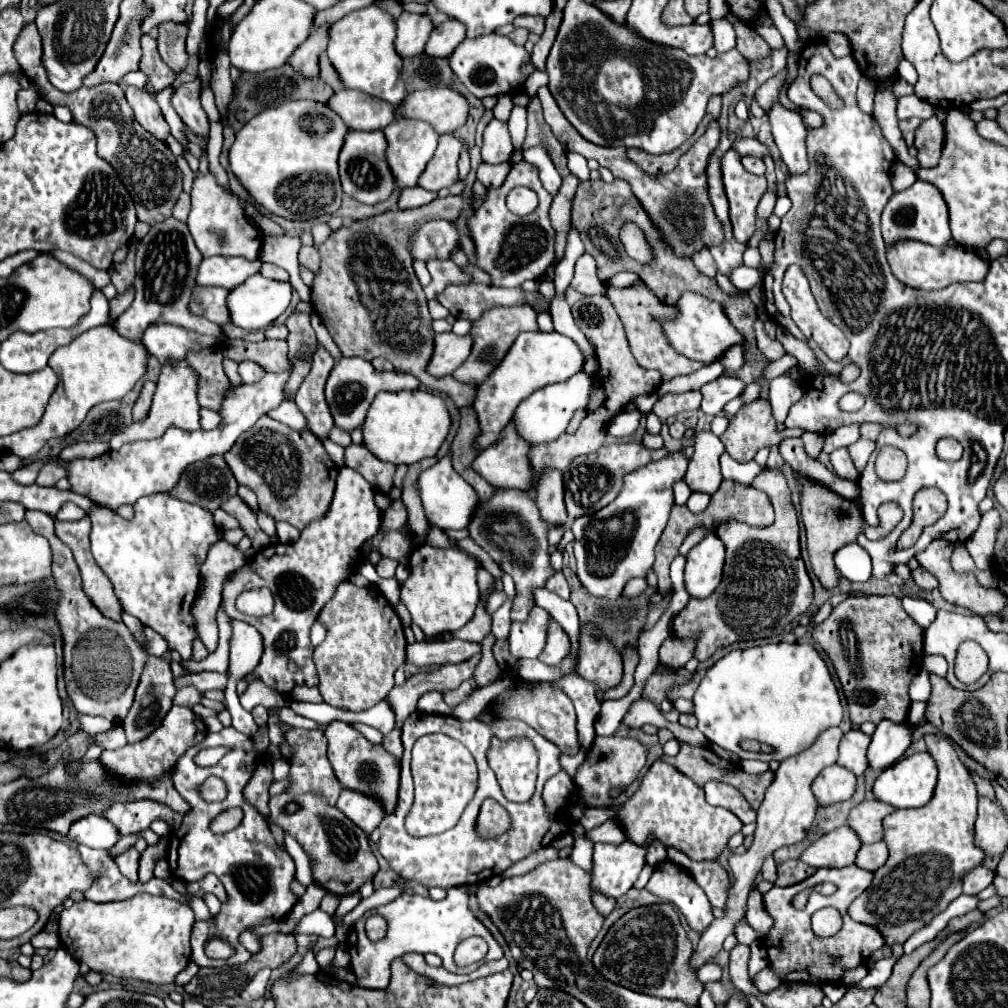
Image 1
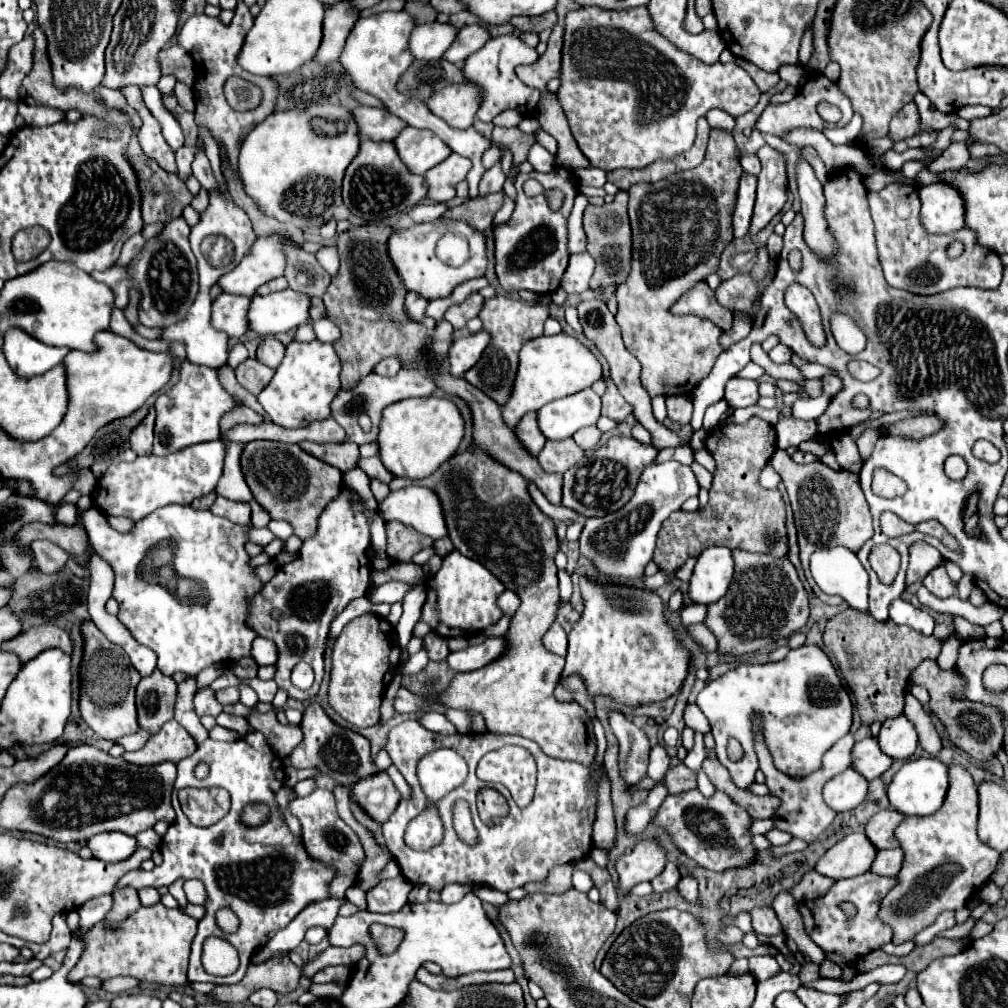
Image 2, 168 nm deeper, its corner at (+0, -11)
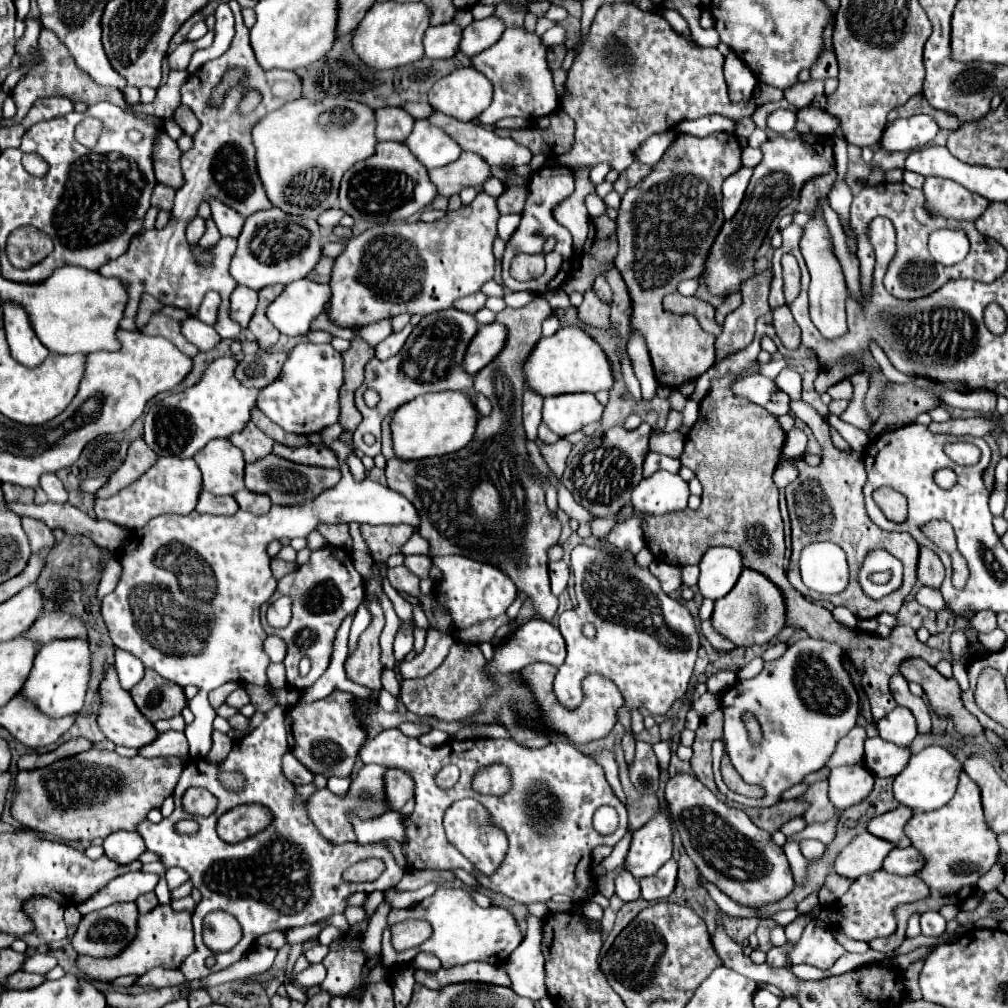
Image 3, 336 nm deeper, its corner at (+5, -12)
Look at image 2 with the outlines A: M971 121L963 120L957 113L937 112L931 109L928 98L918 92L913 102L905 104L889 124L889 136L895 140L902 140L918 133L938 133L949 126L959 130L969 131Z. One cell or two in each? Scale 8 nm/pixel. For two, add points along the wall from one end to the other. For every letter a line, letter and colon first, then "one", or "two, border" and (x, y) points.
A: two, border (913, 101), (920, 116), (921, 132)

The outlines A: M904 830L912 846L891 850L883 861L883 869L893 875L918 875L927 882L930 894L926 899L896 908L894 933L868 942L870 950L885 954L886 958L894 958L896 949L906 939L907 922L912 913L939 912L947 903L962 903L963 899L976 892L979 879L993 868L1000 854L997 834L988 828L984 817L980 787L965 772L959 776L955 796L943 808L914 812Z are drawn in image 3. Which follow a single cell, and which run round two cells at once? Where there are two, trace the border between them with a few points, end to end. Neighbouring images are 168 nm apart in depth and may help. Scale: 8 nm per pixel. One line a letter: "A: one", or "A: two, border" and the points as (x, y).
A: two, border (912, 846), (925, 860), (925, 864), (916, 874)

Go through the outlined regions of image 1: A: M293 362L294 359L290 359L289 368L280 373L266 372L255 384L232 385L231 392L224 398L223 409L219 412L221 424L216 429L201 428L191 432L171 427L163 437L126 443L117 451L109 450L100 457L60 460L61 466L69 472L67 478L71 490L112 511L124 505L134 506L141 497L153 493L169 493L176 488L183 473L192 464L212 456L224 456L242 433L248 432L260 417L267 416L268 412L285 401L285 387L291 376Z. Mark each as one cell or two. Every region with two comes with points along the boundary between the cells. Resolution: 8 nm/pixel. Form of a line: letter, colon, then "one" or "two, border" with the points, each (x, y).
A: one

